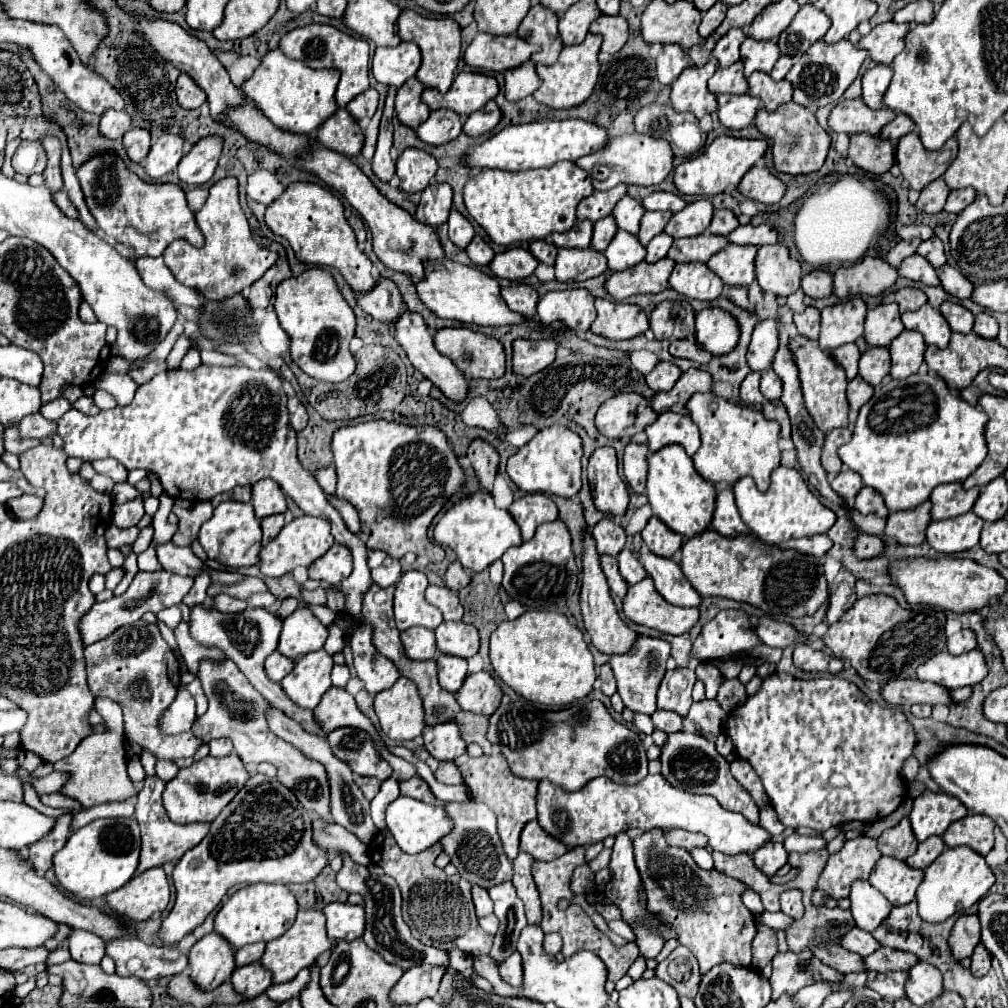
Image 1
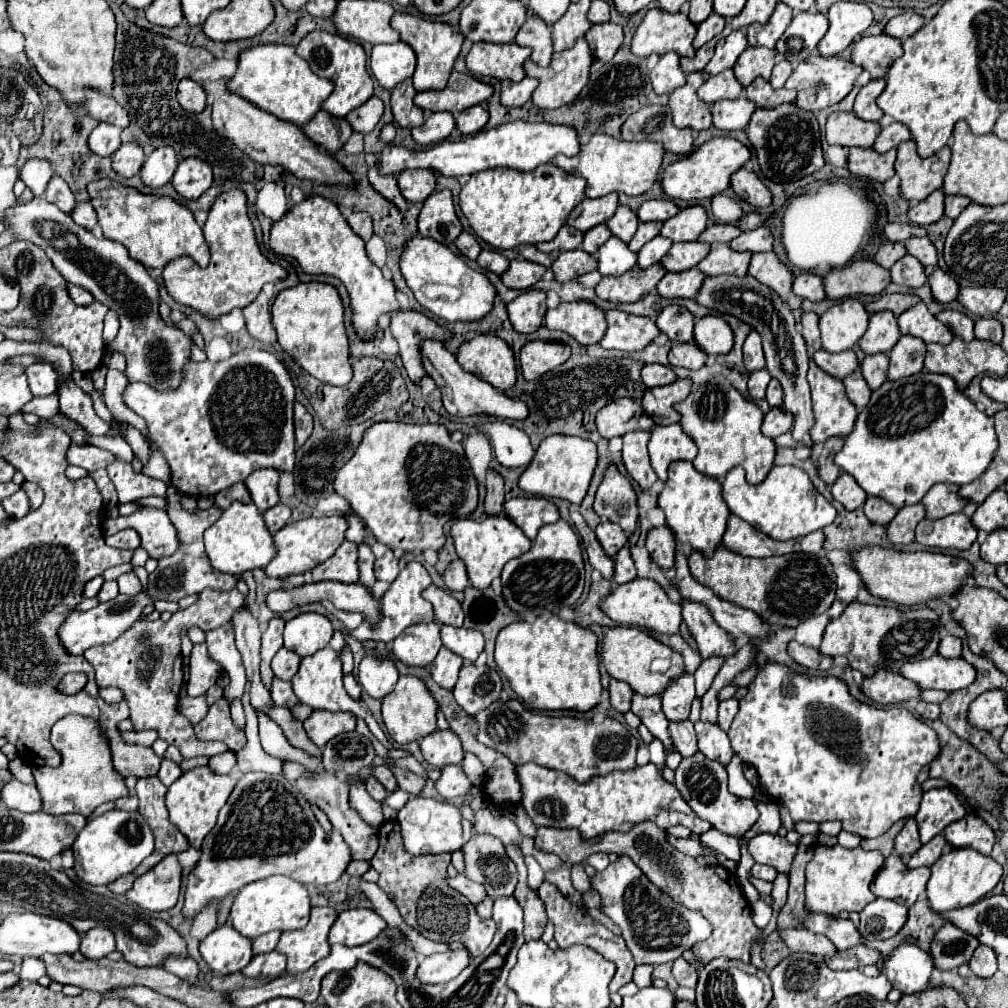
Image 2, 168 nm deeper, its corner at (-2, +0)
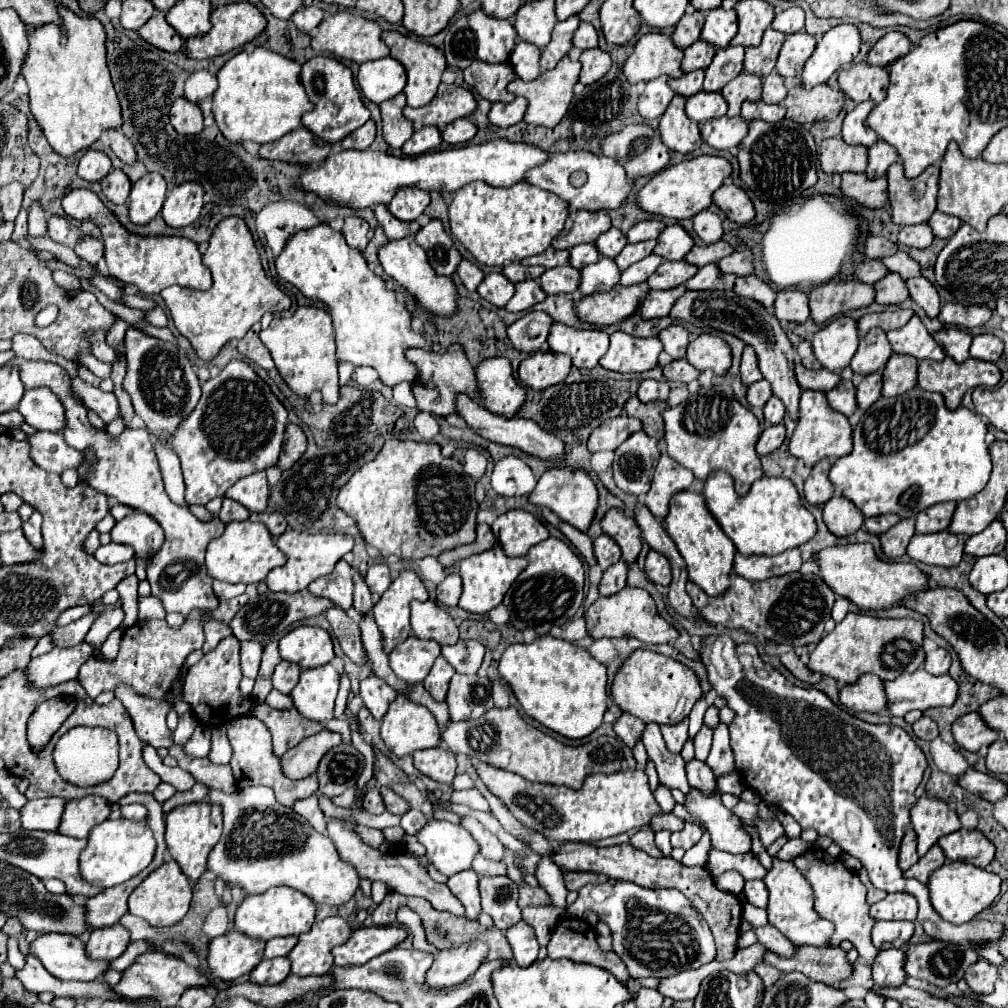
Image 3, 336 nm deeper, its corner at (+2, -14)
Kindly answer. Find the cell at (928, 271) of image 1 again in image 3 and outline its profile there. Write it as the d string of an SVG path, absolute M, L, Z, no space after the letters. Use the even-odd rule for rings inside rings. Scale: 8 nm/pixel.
M890 272L882 280L878 280L874 286L874 292L876 292L874 302L882 304L882 306L902 304L906 298L910 298L908 290L904 288L904 280L900 276L896 276L896 272Z

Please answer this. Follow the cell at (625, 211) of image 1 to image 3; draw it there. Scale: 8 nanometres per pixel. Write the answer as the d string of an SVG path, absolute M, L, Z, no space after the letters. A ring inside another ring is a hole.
M610 228L608 232L604 232L602 236L598 236L596 240L596 248L602 256L606 258L616 258L618 252L628 244L626 236L618 230L618 228Z

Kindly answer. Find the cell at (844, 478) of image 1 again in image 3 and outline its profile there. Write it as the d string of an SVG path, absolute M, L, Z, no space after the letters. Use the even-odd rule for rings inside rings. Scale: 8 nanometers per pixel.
M840 494L824 504L822 518L834 536L850 536L864 524L864 514Z

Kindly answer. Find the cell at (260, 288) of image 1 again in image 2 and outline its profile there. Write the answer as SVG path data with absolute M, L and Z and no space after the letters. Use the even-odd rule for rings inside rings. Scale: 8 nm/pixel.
M260 292L256 302L246 306L242 312L244 312L244 318L246 318L246 328L256 340L260 340L264 344L276 342L276 330L272 328L270 304L268 304L268 298L266 298L264 292Z

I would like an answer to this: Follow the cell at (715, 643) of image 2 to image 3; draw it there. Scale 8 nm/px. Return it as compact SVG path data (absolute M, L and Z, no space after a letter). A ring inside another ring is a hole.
M714 636L714 638L704 638L704 652L702 652L702 662L708 668L708 678L714 690L726 698L726 706L734 710L734 720L728 726L730 728L730 746L734 752L734 762L736 768L746 782L748 788L756 790L760 798L764 800L766 792L766 804L768 806L778 806L802 826L802 828L814 828L820 836L828 836L834 840L844 852L850 856L858 858L862 866L866 868L870 882L884 892L906 892L912 894L918 900L918 922L924 926L926 934L930 934L936 940L942 942L966 942L970 946L976 944L988 944L996 940L1000 934L1000 924L996 922L986 922L986 920L970 920L962 926L948 924L942 920L928 898L928 886L918 882L918 880L906 880L902 876L902 870L898 868L898 848L902 842L902 836L906 828L910 826L910 808L916 802L914 790L922 782L922 774L928 766L924 752L916 746L916 742L908 736L904 728L898 726L874 726L868 722L858 720L856 716L844 712L836 704L830 702L830 698L808 686L800 688L790 684L788 680L774 670L770 664L764 664L758 656L758 666L754 668L744 668L742 660L736 652L736 642L730 636ZM712 640L722 640L724 642L724 660L728 662L728 676L720 676L720 672L712 666L708 660L710 652L710 642Z

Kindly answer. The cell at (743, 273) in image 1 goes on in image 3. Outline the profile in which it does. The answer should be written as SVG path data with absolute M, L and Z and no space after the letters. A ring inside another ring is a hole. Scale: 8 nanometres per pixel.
M708 264L686 282L688 290L732 290L736 276L724 276L716 264Z

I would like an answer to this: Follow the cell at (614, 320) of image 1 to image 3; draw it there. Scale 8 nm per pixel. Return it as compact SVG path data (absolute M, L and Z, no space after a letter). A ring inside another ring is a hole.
M624 332L610 334L610 348L600 366L614 372L646 372L658 364L662 344L658 338L636 338Z

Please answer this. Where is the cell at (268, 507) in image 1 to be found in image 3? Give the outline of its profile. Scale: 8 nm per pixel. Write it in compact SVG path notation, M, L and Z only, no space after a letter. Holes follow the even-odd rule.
M252 472L240 478L232 488L228 488L226 498L240 502L250 512L262 512L268 506L268 482L266 472Z

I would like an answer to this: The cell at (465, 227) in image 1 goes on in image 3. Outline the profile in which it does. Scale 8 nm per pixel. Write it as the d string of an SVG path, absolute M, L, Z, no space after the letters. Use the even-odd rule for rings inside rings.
M462 260L462 262L460 262L460 266L458 266L458 276L460 276L462 284L464 284L470 292L476 292L476 288L478 288L480 282L484 280L484 272L482 272L476 264L472 264L472 262L468 262L468 260Z

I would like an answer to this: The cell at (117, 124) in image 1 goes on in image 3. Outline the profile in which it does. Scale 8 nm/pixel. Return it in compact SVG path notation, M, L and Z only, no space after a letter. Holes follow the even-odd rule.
M88 150L78 164L78 176L88 182L100 182L110 172L110 158L104 152Z

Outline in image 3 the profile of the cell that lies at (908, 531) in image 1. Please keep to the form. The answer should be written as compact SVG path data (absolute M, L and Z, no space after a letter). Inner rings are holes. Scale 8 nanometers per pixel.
M900 520L900 524L892 526L888 532L880 534L882 552L888 558L900 558L906 552L910 538L914 536L914 520Z

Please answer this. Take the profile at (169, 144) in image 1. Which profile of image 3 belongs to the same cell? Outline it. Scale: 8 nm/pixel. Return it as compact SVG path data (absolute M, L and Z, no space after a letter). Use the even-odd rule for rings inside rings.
M150 172L142 176L130 192L130 204L128 204L128 216L130 222L142 226L148 224L162 208L166 194L166 182L158 172Z

